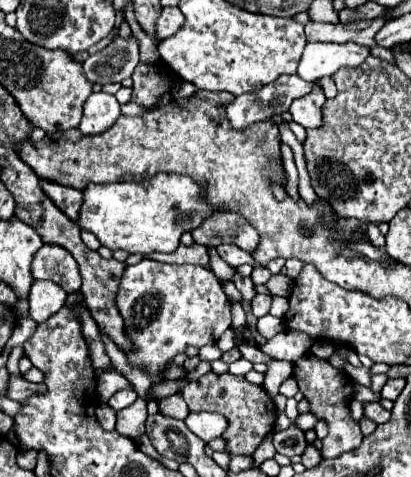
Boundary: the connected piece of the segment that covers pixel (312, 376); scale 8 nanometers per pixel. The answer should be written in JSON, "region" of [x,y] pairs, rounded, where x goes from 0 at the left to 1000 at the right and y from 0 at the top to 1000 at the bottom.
{"region":[[[735,746],[720,763],[715,763],[715,784],[725,797],[730,818],[740,822],[740,830],[754,839],[754,860],[788,885],[798,885],[798,914],[783,922],[783,956],[788,960],[818,960],[827,952],[837,952],[842,943],[861,943],[866,935],[876,935],[881,927],[881,906],[866,881],[856,881],[856,872],[847,868],[847,843],[856,834],[856,805],[852,797],[832,792],[822,784],[818,771],[808,771],[798,763],[798,755],[779,755],[769,746]]]}

